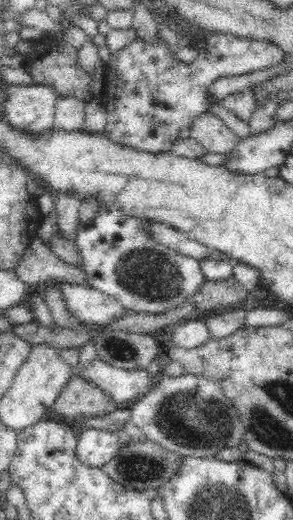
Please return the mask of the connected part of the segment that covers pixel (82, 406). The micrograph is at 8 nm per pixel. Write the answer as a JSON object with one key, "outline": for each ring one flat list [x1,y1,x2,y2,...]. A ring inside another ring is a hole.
{"outline":[[76,376,62,388,52,409,71,420,82,418,82,414,102,417,118,407,104,388,98,387,90,379]]}

